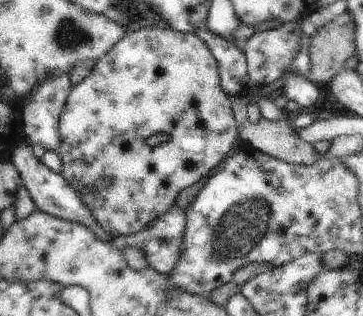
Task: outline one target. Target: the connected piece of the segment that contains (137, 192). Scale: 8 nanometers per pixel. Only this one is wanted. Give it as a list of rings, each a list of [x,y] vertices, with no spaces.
[[[140,28],[127,31],[126,35],[110,48],[102,59],[96,62],[90,75],[75,85],[67,97],[59,119],[59,143],[57,153],[63,161],[61,174],[76,191],[76,195],[86,204],[90,213],[97,219],[98,225],[113,238],[131,236],[142,231],[157,217],[165,214],[174,204],[176,198],[186,188],[208,179],[231,153],[231,149],[239,139],[239,127],[230,108],[232,98],[219,84],[217,59],[206,45],[206,42],[192,32],[181,32],[169,28]]]

